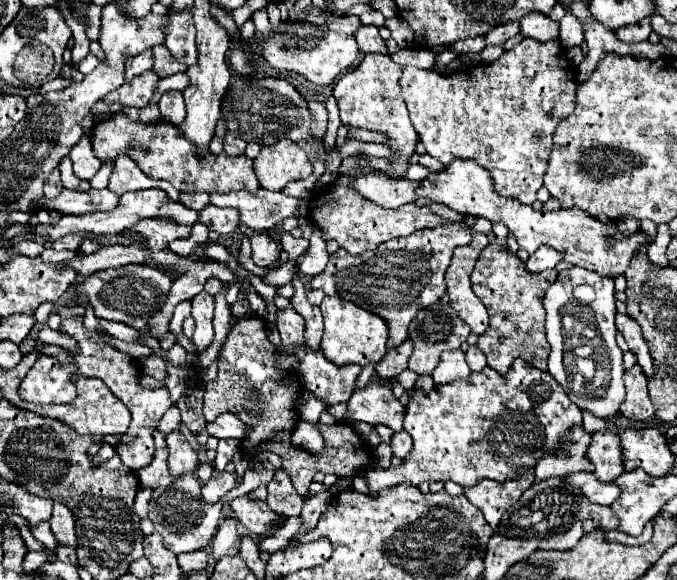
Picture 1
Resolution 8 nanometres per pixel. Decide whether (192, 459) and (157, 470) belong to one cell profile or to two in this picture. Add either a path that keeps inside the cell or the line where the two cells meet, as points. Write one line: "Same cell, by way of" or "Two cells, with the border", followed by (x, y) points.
Two cells, with the border (165, 435), (169, 450), (169, 456), (167, 459), (169, 477), (171, 477), (173, 481)

